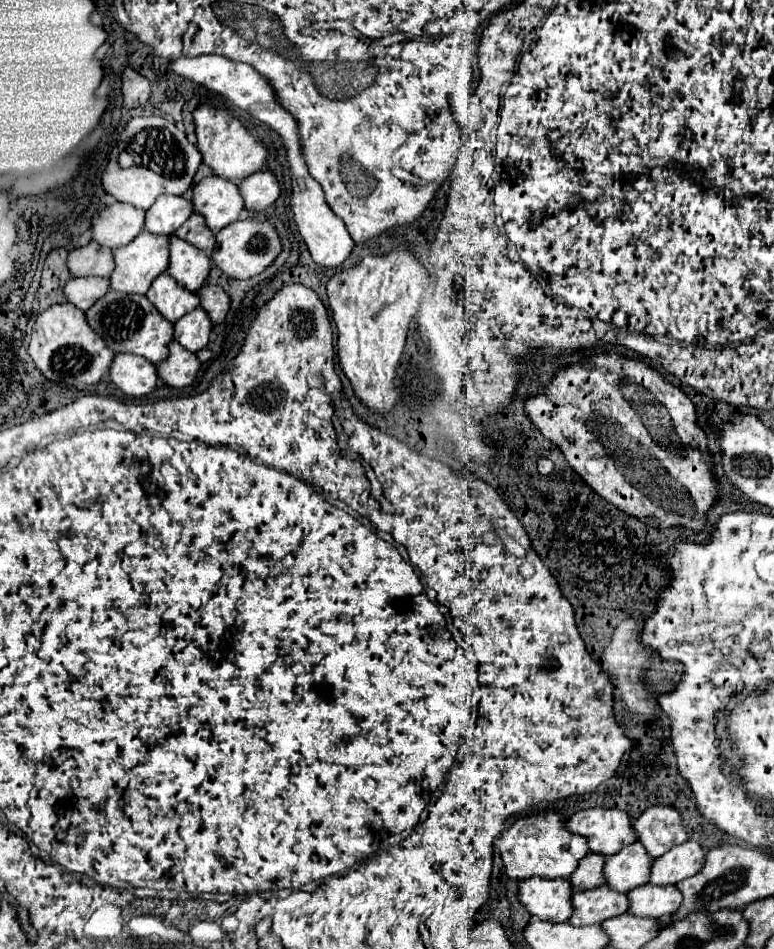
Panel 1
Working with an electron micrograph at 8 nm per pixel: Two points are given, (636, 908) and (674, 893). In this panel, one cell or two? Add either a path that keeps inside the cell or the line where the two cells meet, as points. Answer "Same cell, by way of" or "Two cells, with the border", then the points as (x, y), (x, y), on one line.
Same cell, by way of (660, 902)

